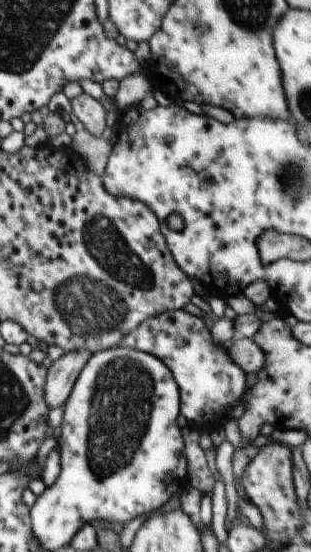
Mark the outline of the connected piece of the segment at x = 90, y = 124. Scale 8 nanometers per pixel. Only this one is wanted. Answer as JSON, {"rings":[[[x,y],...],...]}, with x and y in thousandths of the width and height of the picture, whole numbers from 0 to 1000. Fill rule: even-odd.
{"rings":[[[267,168],[225,181],[232,203],[244,214],[270,225],[270,232],[322,250],[341,234],[341,201],[318,181],[296,178],[286,170]]]}

